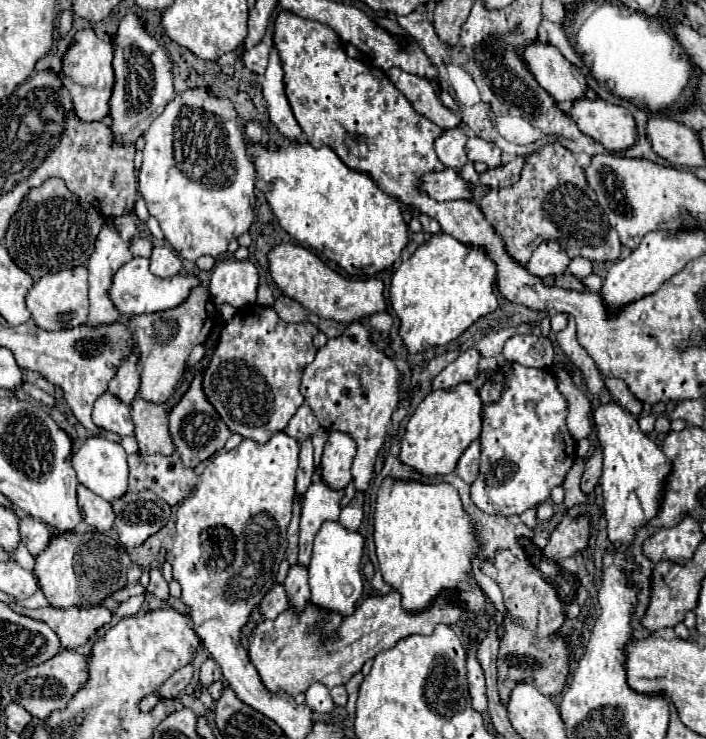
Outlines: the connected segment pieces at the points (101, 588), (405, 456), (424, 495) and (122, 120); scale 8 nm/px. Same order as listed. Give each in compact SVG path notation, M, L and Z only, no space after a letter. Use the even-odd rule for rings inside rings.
M69 531L53 537L49 549L37 555L35 575L41 591L53 607L95 607L127 585L129 563L131 559L119 541L103 533Z
M459 383L451 389L431 391L409 419L401 439L401 461L421 471L423 475L453 473L463 451L481 435L481 399L477 387Z
M385 477L377 491L373 537L383 579L401 593L405 611L421 611L443 589L457 589L461 607L485 613L485 595L471 575L471 559L481 545L453 485Z
M125 15L119 25L119 33L113 43L115 57L115 87L111 95L111 119L113 133L121 143L135 143L139 135L147 131L157 115L163 113L165 105L173 97L173 77L171 77L171 61L165 49L151 37L137 15Z

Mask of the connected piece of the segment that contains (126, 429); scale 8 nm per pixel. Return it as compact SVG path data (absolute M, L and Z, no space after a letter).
M105 391L105 395L97 397L97 403L93 405L93 423L117 433L119 437L133 435L129 405L121 403L121 399L117 399L117 395L111 391Z

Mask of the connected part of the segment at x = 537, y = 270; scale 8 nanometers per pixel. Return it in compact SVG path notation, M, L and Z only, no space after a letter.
M543 241L531 255L527 263L527 271L535 277L561 275L569 265L569 257L565 249L557 241Z

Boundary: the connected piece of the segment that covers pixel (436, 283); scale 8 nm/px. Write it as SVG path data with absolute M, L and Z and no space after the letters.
M435 233L403 261L389 287L391 307L401 319L399 335L411 353L433 345L447 345L457 339L479 317L497 309L493 293L497 267L483 247L465 245L449 233Z

